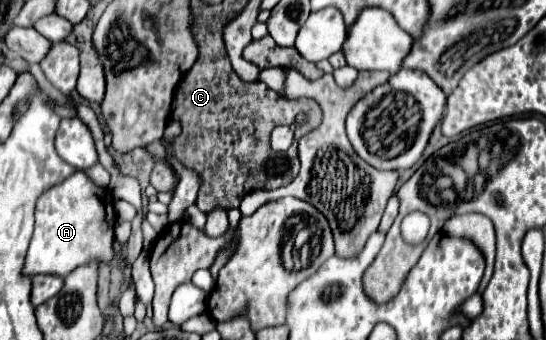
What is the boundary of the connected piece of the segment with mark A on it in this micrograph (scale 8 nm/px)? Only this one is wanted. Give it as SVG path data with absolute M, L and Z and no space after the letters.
M77 171L37 199L35 231L25 257L23 275L65 277L69 271L91 259L99 259L101 263L113 261L113 225L115 207L111 191L97 187L85 173Z

